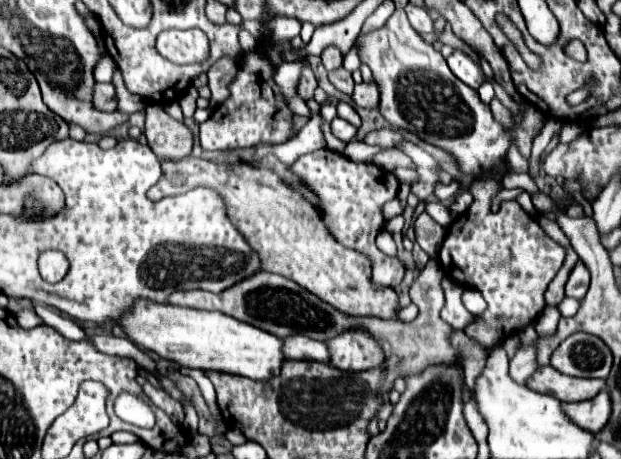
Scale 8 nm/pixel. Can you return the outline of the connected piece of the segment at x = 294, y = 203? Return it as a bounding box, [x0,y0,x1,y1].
[148,158,398,318]

